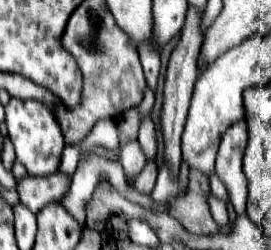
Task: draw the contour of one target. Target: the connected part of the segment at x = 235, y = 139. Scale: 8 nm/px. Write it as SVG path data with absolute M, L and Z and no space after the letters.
M246 120L234 122L226 130L220 142L220 150L216 156L216 176L224 182L230 202L238 214L244 214L246 208L246 178L242 174L242 156L248 142L248 126Z

